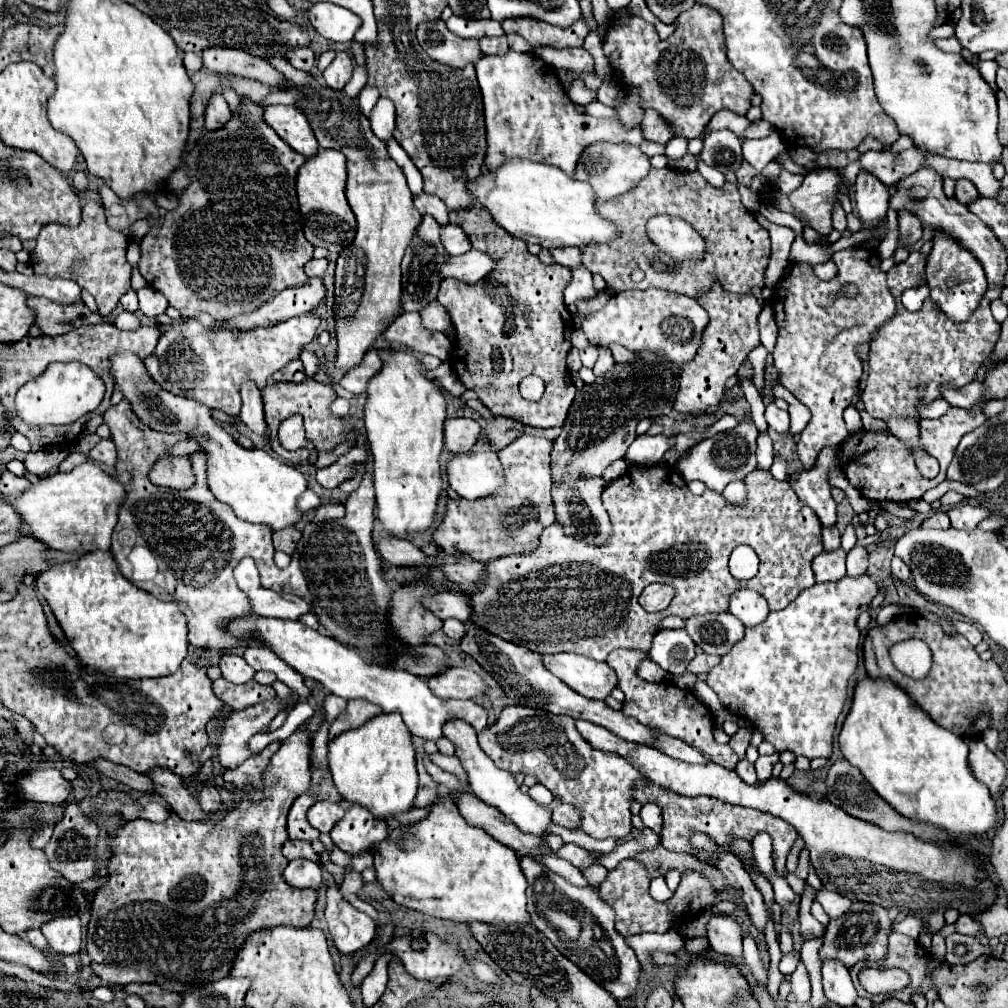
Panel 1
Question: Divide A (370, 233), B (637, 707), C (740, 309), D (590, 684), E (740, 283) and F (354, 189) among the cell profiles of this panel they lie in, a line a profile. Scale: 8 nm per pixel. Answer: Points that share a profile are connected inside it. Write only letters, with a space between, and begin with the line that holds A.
A F
B
C
D
E

